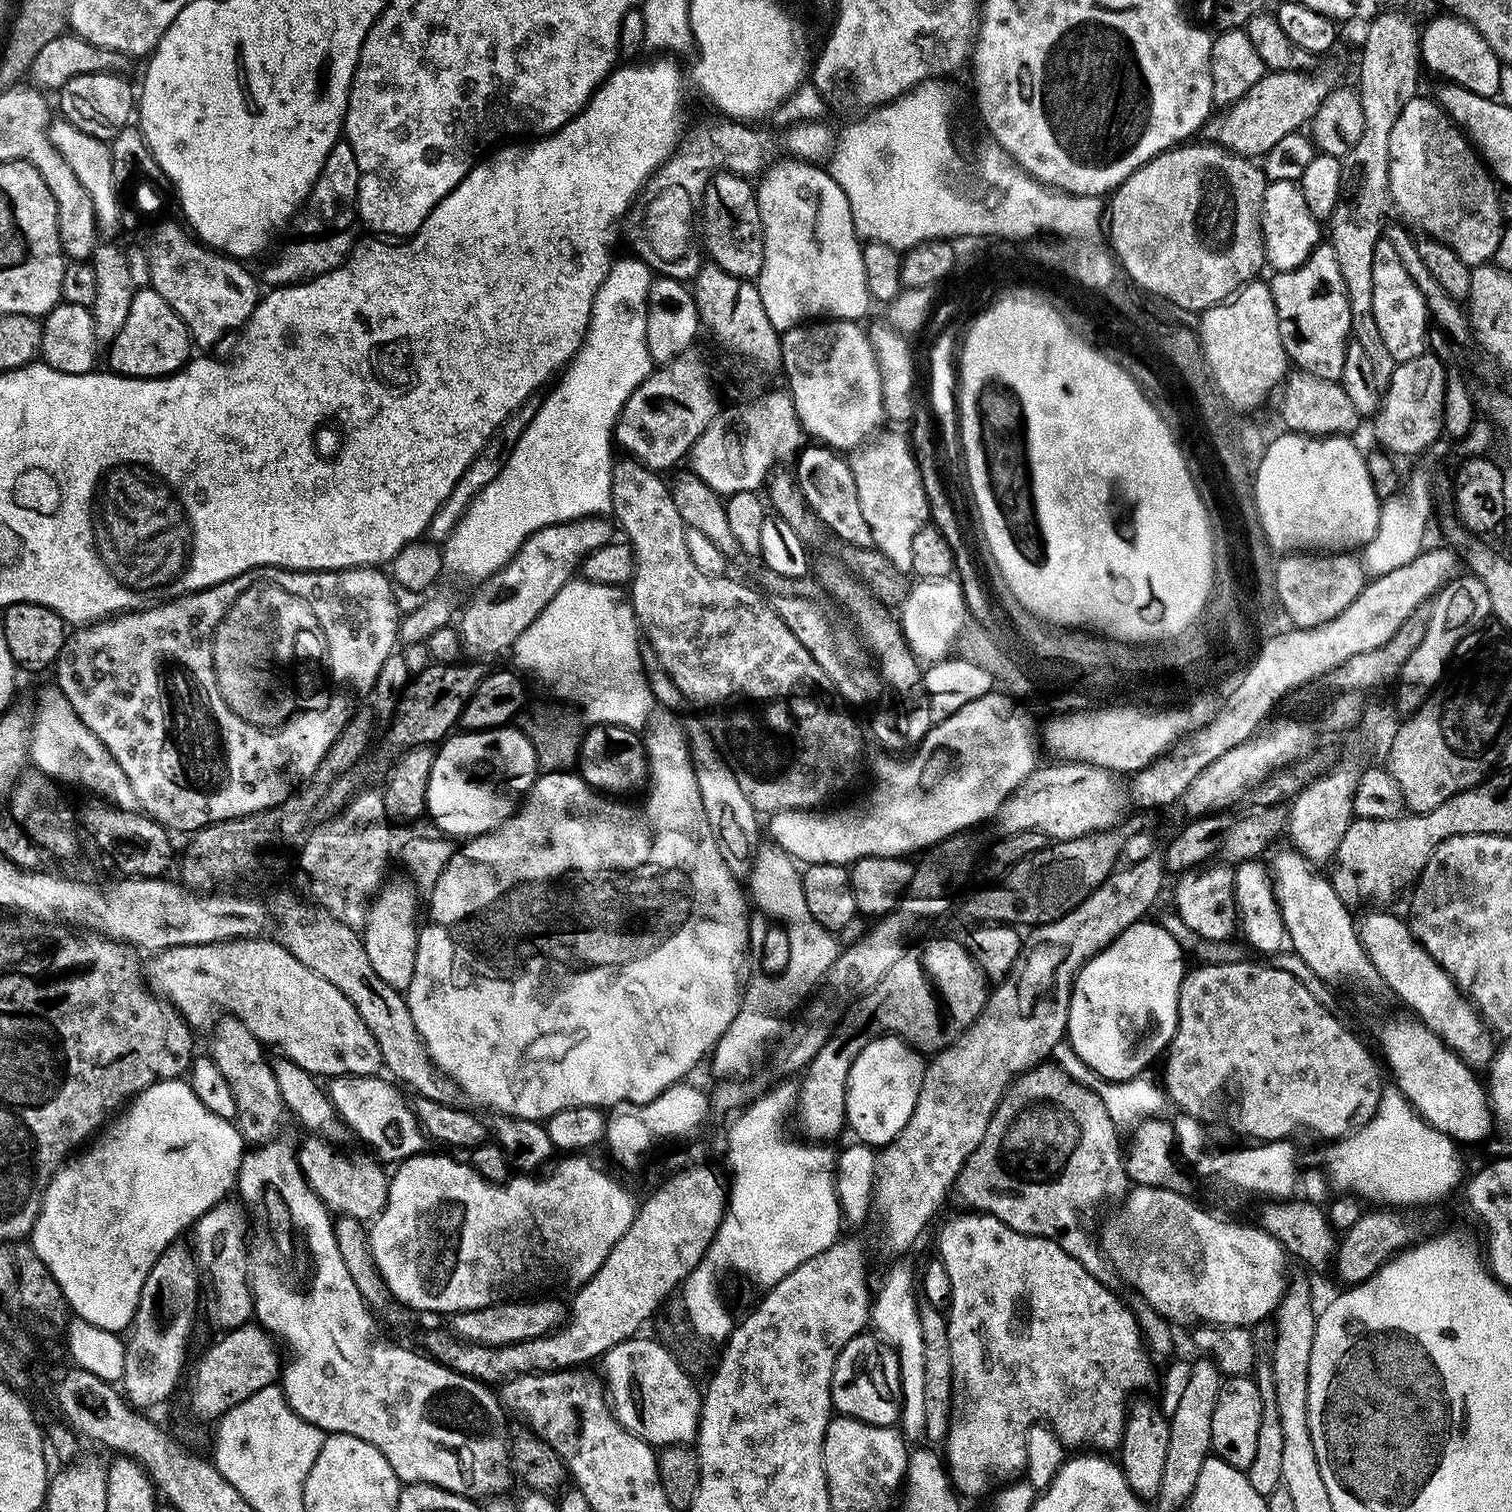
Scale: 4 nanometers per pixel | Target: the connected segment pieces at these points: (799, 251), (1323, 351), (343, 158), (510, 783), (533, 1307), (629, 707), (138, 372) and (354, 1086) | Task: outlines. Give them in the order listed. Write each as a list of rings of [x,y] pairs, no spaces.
[[[760,220],[760,226],[764,229],[764,265],[754,283],[758,294],[762,294],[766,318],[770,318],[777,332],[782,334],[788,328],[795,328],[813,318],[863,321],[864,312],[860,307],[866,299],[867,276],[861,252],[862,240],[855,221],[822,220],[818,234],[802,230],[798,220]]]
[[[1321,243],[1312,249],[1312,255],[1303,264],[1285,272],[1277,271],[1275,275],[1268,289],[1278,314],[1278,330],[1289,361],[1297,369],[1339,381],[1350,345],[1352,304],[1348,301],[1350,285],[1343,281],[1332,245]]]
[[[338,142],[330,150],[324,168],[319,178],[312,186],[312,193],[304,201],[294,225],[301,237],[331,237],[338,232],[344,232],[352,223],[357,223],[358,186],[360,185],[360,171],[358,162],[354,158],[354,150],[346,142]]]
[[[519,727],[486,728],[483,730],[464,730],[447,737],[435,749],[430,778],[428,779],[427,815],[441,828],[441,833],[452,838],[471,838],[482,836],[499,828],[521,803],[522,797],[532,787],[538,775],[536,749]]]
[[[528,1300],[526,1302],[502,1302],[488,1304],[486,1307],[455,1313],[451,1329],[460,1339],[468,1343],[484,1345],[508,1345],[516,1341],[536,1340],[549,1335],[559,1327],[566,1316],[566,1308],[556,1300]]]
[[[573,578],[568,580],[562,590],[558,590],[554,594],[554,598],[550,598],[550,602],[540,614],[538,618],[534,618],[534,622],[530,622],[530,626],[526,626],[526,630],[522,630],[522,634],[514,641],[510,649],[510,655],[516,659],[515,667],[521,673],[533,672],[542,683],[548,687],[548,692],[552,696],[557,696],[560,700],[565,700],[568,704],[573,704],[580,711],[580,716],[585,720],[585,725],[607,724],[611,727],[628,728],[635,732],[642,731],[641,729],[647,724],[653,710],[657,709],[657,702],[653,697],[653,692],[650,690],[648,676],[644,672],[644,663],[640,658],[641,643],[636,642],[636,632],[638,636],[638,621],[636,613],[632,610],[632,605],[626,599],[619,587],[610,584],[599,584],[583,578]]]
[[[151,286],[143,287],[135,291],[124,327],[110,345],[112,370],[123,376],[156,379],[180,371],[192,358],[194,344],[188,327],[169,303]]]
[[[383,1075],[375,1076],[334,1076],[326,1092],[331,1097],[335,1115],[344,1119],[374,1151],[381,1161],[401,1162],[409,1156],[425,1151],[426,1133],[411,1103],[404,1101],[401,1089],[395,1083],[387,1084]]]

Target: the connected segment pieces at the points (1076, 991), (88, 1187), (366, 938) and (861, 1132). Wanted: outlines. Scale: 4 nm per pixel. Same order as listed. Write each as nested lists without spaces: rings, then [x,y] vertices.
[[[1137,922],[1118,934],[1112,943],[1082,965],[1072,982],[1066,1040],[1072,1043],[1077,1058],[1089,1064],[1104,1082],[1128,1080],[1141,1075],[1145,1071],[1143,1068],[1172,1043],[1176,1023],[1180,1020],[1178,998],[1186,971],[1184,952],[1162,925],[1148,923]]]
[[[187,1079],[157,1080],[156,1083],[151,1084],[149,1088],[145,1088],[143,1092],[139,1093],[83,1151],[76,1154],[81,1154],[81,1156],[73,1155],[71,1159],[57,1168],[51,1180],[44,1185],[42,1195],[39,1197],[36,1219],[32,1221],[30,1243],[32,1249],[38,1254],[40,1261],[46,1266],[46,1270],[52,1275],[54,1282],[59,1286],[64,1295],[65,1305],[69,1309],[73,1308],[80,1315],[79,1319],[85,1324],[100,1327],[104,1331],[117,1334],[123,1333],[135,1317],[139,1295],[142,1292],[145,1270],[151,1267],[162,1250],[180,1236],[179,1232],[183,1228],[186,1228],[186,1230],[191,1229],[200,1216],[206,1214],[219,1200],[225,1199],[231,1193],[228,1192],[231,1188],[233,1191],[240,1174],[240,1159],[243,1158],[245,1151],[246,1141],[241,1136],[239,1127],[232,1120],[223,1120],[221,1116],[209,1110],[196,1097],[192,1085]]]
[[[385,883],[379,889],[375,899],[371,901],[370,907],[367,909],[368,916],[362,927],[364,949],[366,958],[370,958],[370,966],[374,966],[374,970],[378,974],[378,978],[382,978],[382,982],[401,990],[406,990],[410,986],[416,961],[418,920],[416,924],[415,898],[417,899],[411,883]]]
[[[885,1034],[868,1041],[850,1066],[846,1090],[846,1124],[856,1131],[857,1141],[883,1146],[900,1133],[914,1114],[925,1067],[925,1057],[899,1036]]]

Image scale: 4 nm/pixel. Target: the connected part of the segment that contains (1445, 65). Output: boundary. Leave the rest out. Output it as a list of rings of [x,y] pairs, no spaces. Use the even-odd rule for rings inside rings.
[[[1452,14],[1433,17],[1420,38],[1420,54],[1423,63],[1434,72],[1442,74],[1447,81],[1457,83],[1469,91],[1495,97],[1500,90],[1502,62],[1489,44],[1471,23]],[[1440,16],[1440,17],[1439,17]]]

